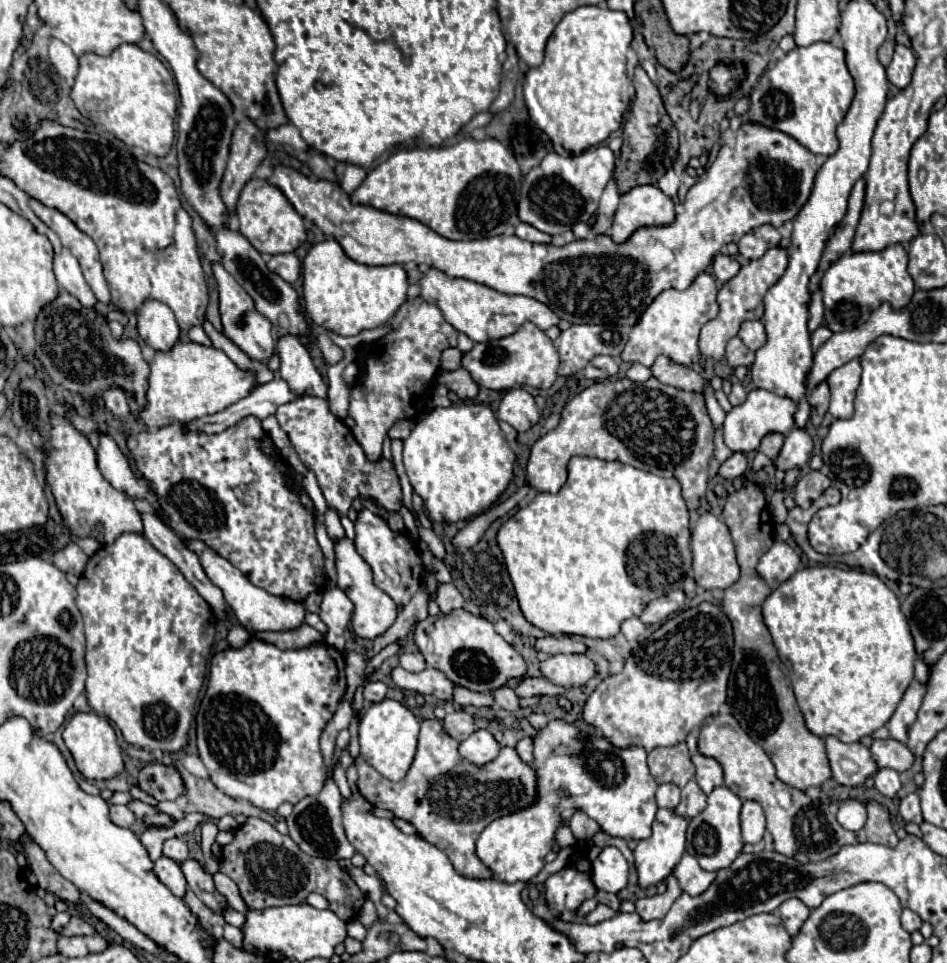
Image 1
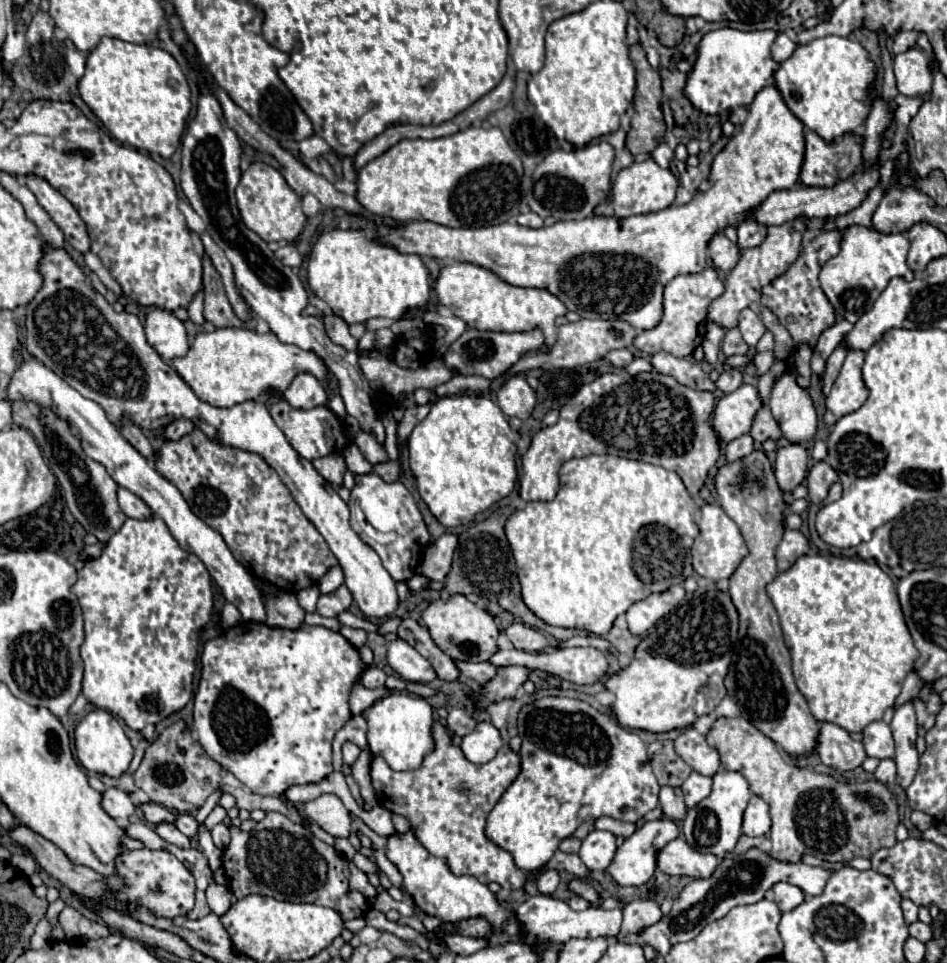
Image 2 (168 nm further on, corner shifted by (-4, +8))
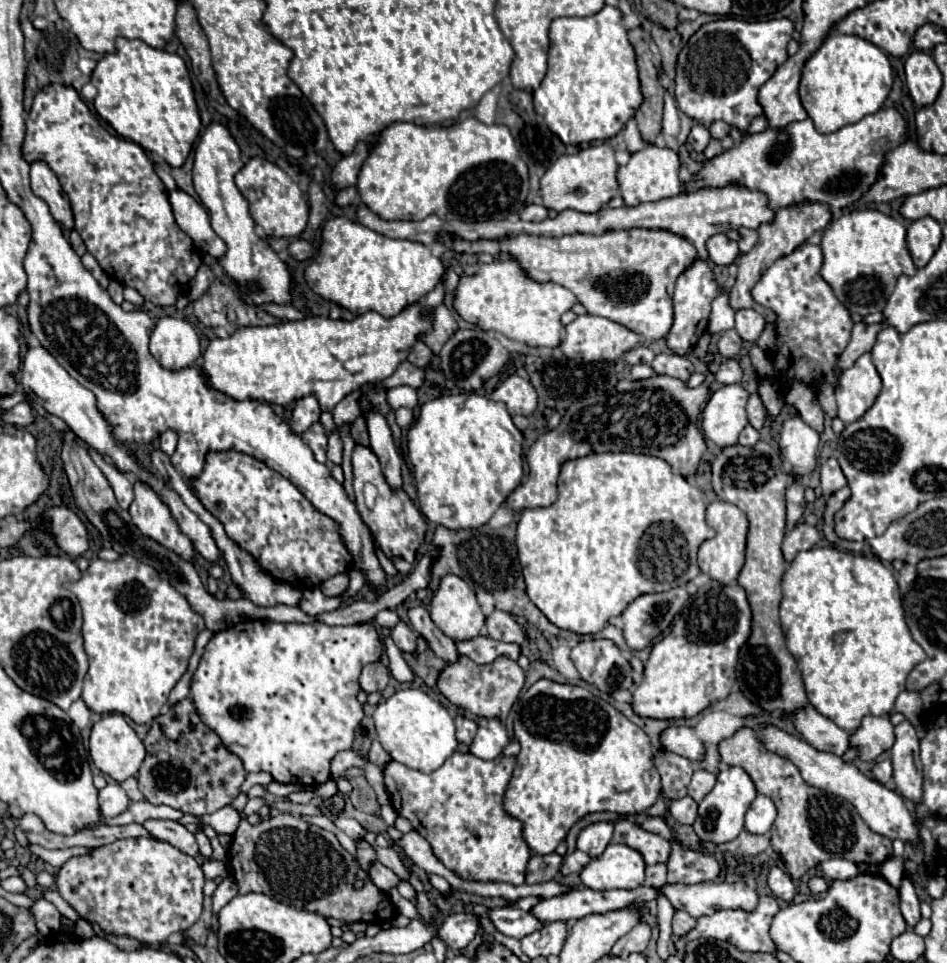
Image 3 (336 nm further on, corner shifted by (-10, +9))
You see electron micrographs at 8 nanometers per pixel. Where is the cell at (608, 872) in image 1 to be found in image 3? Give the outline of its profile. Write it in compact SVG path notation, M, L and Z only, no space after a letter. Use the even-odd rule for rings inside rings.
M598 822L588 826L578 836L578 850L586 852L590 858L602 856L602 852L612 840L612 832L614 832L614 826L610 822Z

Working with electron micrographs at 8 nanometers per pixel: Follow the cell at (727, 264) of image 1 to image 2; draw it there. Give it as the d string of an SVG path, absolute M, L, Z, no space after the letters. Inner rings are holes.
M720 231L720 235L714 235L712 243L708 243L708 255L716 269L730 271L740 259L740 249Z

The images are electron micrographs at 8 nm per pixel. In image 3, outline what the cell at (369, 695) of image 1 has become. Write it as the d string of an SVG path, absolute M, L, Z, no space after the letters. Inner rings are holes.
M374 662L374 664L366 664L360 676L360 686L364 692L376 692L376 690L384 690L386 684L390 680L390 672L382 662Z

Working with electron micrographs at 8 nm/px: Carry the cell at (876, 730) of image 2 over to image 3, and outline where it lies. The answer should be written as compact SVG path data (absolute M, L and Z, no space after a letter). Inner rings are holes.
M866 716L862 726L850 734L850 746L860 748L860 760L876 760L894 746L894 726L888 716Z

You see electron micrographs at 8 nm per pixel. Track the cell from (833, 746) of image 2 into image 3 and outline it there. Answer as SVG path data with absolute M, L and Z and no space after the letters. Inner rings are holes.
M810 704L806 708L794 712L792 720L794 720L796 730L804 736L804 740L822 752L844 756L846 750L850 748L848 732L842 730L840 726L836 726L830 718L822 716Z

